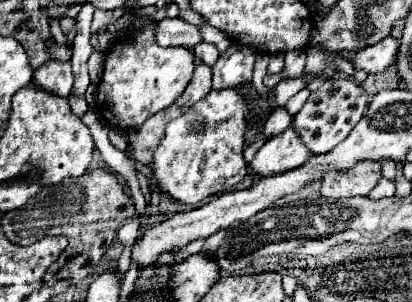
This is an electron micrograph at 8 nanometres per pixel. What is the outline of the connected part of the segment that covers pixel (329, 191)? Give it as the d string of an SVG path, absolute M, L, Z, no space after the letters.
M376 161L358 163L350 171L330 171L322 181L320 193L324 197L354 197L368 195L382 179L382 165Z

